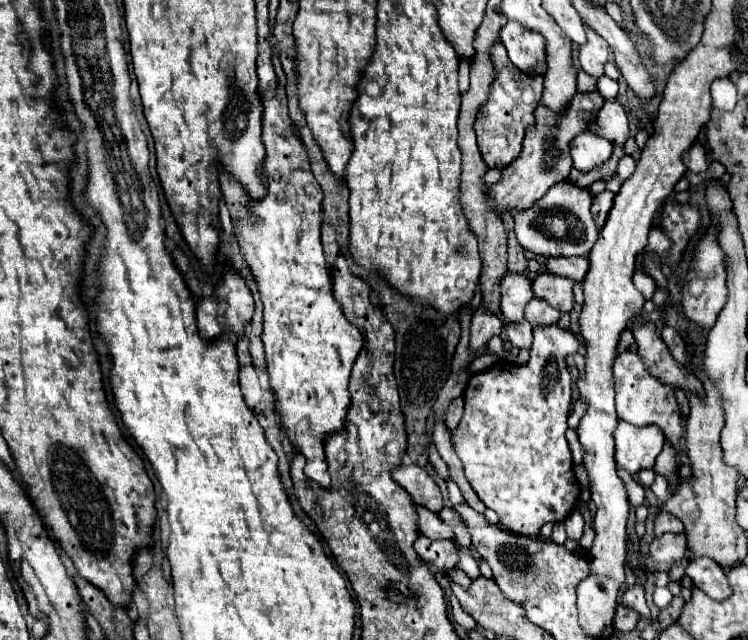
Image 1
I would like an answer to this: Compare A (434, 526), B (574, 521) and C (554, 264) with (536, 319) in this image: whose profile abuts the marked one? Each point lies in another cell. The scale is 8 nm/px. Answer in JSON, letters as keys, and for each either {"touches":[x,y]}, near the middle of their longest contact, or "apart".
{"A":"apart","B":"apart","C":"apart"}

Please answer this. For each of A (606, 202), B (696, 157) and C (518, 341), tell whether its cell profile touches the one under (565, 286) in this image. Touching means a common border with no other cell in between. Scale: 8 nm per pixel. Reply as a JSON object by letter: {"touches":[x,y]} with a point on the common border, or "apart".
{"A":"apart","B":"apart","C":"apart"}

